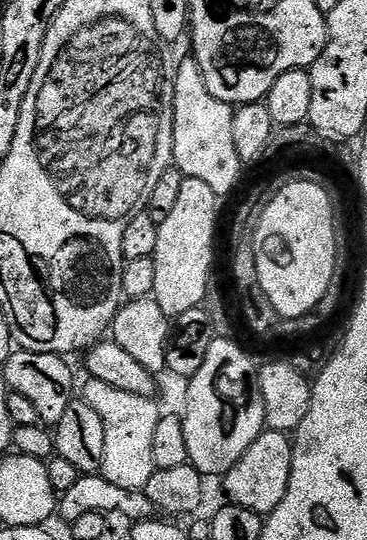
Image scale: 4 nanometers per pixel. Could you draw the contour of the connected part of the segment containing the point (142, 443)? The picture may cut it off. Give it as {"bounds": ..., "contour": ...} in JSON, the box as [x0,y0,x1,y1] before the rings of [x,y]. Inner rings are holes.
{"bounds":[81,377,161,491],"contour":[[[88,377],[86,381],[81,394],[82,401],[87,402],[105,424],[103,478],[109,480],[109,484],[117,484],[117,488],[143,491],[145,484],[149,484],[149,476],[153,476],[156,470],[153,464],[153,435],[161,416],[158,401],[155,398],[133,396],[133,392],[113,388],[105,384],[105,380]]]}

